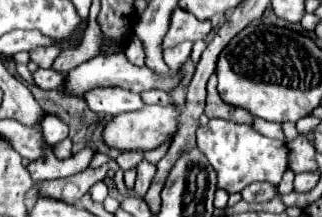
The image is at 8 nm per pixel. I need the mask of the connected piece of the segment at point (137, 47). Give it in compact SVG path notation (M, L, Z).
M133 36L131 42L127 44L125 56L127 56L129 62L135 64L135 66L143 66L143 64L145 64L145 62L143 62L143 58L145 58L145 54L143 54L143 46L141 46L141 42L139 42L135 36Z

